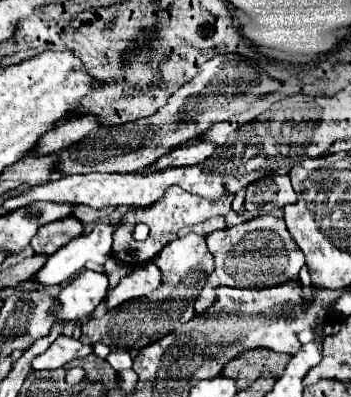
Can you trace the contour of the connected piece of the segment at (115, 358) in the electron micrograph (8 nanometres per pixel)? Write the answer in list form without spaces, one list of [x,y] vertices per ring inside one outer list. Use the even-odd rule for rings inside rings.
[[[110,352],[110,356],[106,358],[108,364],[116,370],[116,372],[122,372],[122,370],[128,370],[132,368],[132,358],[128,352]]]

